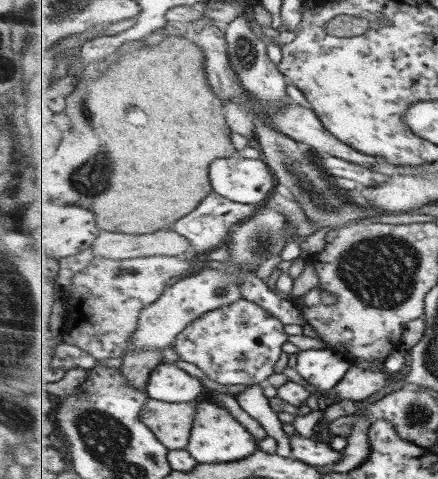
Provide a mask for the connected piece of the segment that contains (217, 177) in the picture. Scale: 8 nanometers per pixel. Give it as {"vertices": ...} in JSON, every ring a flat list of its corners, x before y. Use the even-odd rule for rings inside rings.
{"vertices":[[240,156,211,163,210,183,217,194,248,205,263,205,278,185,276,176,262,157]]}

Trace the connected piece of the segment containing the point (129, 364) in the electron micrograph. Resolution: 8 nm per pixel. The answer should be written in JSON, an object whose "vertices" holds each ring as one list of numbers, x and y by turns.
{"vertices":[[129,349,123,356,120,369,132,387,147,390,151,373,161,364,161,360,161,349]]}

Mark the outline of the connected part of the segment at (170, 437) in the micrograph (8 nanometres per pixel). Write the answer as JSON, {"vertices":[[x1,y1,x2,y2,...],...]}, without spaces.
{"vertices":[[150,398,141,417,167,450,185,450,190,446,197,414,198,404,195,400,170,403]]}

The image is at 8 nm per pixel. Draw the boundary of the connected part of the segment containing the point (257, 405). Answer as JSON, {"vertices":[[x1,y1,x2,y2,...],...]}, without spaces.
{"vertices":[[251,384,237,393,234,399,243,411,248,412,251,418,255,418,263,426,267,437,271,436,277,440,277,456,290,458,293,454,291,436,285,434,283,424,272,410,270,398,263,394,263,387,264,384]]}

